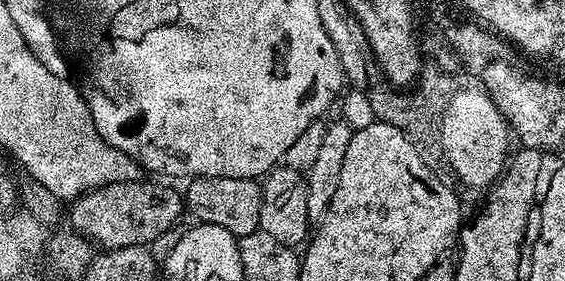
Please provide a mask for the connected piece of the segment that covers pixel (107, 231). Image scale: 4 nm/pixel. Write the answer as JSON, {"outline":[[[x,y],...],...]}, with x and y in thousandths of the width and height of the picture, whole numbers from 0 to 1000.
{"outline":[[[250,633],[239,644],[205,644],[204,655],[177,662],[175,673],[145,690],[127,715],[124,754],[120,744],[119,783],[122,776],[127,797],[124,808],[188,893],[269,868],[276,840],[285,840],[296,811],[315,794],[313,776],[327,747],[326,701],[317,676],[257,644]]]}

